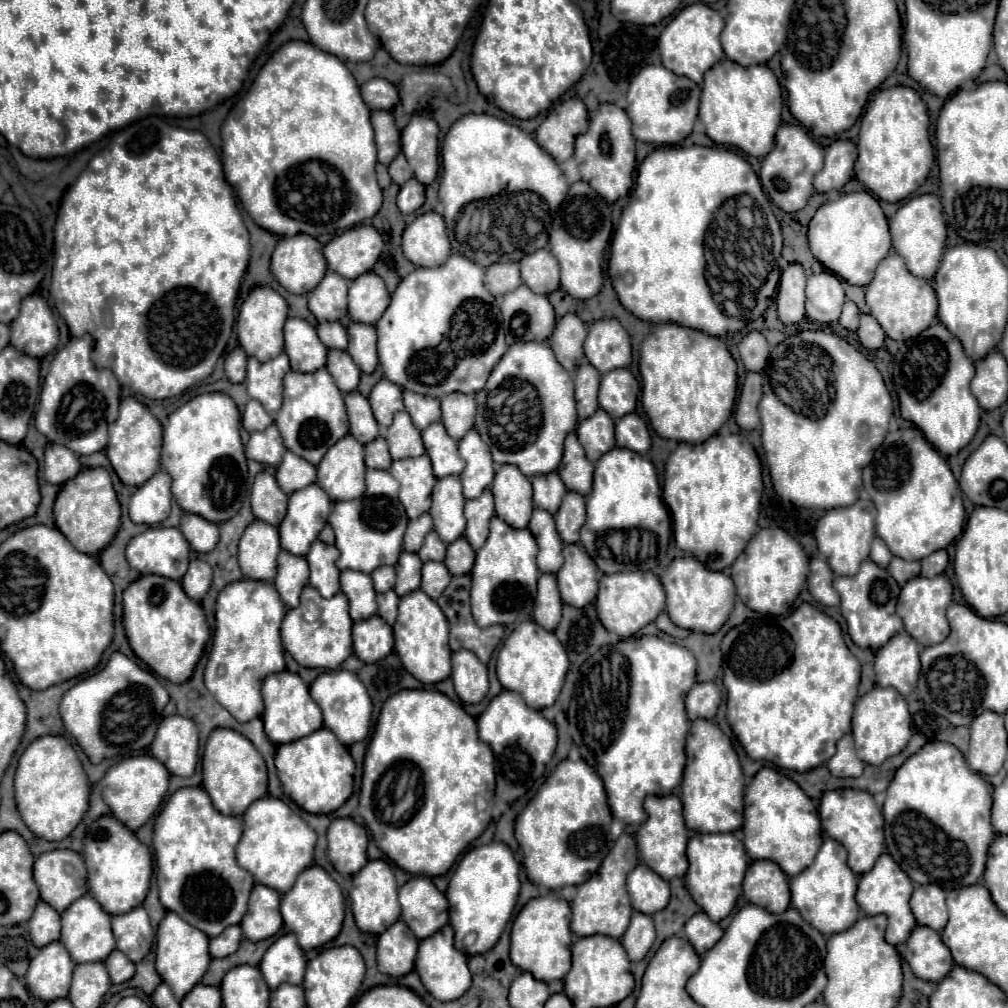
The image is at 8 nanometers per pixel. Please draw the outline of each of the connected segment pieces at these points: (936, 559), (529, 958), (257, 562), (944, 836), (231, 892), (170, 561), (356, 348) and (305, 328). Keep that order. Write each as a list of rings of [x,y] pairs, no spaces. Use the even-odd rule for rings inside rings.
[[[937,550],[931,556],[927,556],[927,558],[921,560],[921,576],[925,576],[925,578],[939,576],[939,574],[945,572],[947,564],[949,564],[947,552],[945,550]]]
[[[555,894],[533,898],[525,904],[511,928],[511,962],[525,972],[537,976],[537,980],[555,982],[563,980],[571,968],[571,944],[573,934],[569,928],[571,908],[569,902]]]
[[[255,520],[247,526],[239,540],[239,566],[245,578],[273,582],[277,574],[279,530],[271,524]]]
[[[929,742],[895,772],[895,778],[887,788],[883,804],[887,850],[917,884],[937,884],[943,890],[977,884],[985,872],[987,850],[995,838],[991,804],[993,800],[987,782],[977,772],[969,770],[963,754],[953,744]]]
[[[179,788],[155,820],[155,834],[153,834],[153,848],[157,860],[157,884],[161,904],[179,914],[185,922],[201,928],[209,938],[219,936],[227,926],[239,924],[247,912],[249,892],[255,884],[253,876],[241,868],[235,860],[235,846],[243,832],[243,820],[237,816],[225,816],[213,808],[209,794],[203,788]]]
[[[149,528],[141,534],[137,534],[129,544],[127,544],[127,560],[131,568],[135,568],[139,574],[155,574],[155,576],[165,576],[171,580],[181,580],[187,572],[189,564],[189,542],[177,528]]]
[[[353,322],[347,328],[349,334],[349,356],[353,358],[353,362],[361,368],[361,372],[371,374],[379,360],[377,360],[377,336],[375,336],[375,328],[367,326],[367,324],[357,324]]]
[[[289,318],[285,322],[285,354],[291,360],[291,370],[315,372],[325,366],[325,344],[321,344],[315,326],[303,318]]]

